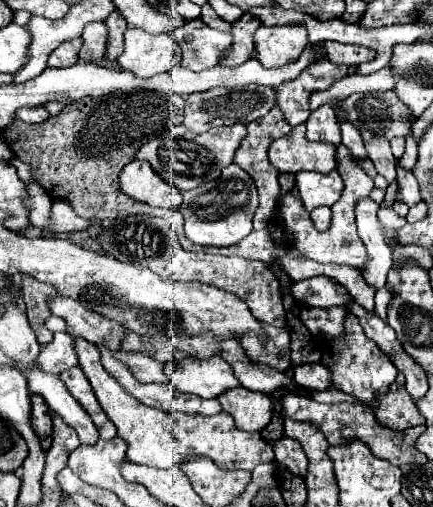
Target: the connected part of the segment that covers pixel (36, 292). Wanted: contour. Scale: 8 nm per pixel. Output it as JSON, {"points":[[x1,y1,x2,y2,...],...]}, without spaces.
{"points":[[21,275,21,293,23,293,23,301,27,305,29,323,33,325,33,331,37,333,37,341,41,345,45,341,51,341,53,333,49,333,49,329,43,325,43,321,45,321,45,317,51,315,49,307,47,307,47,299,53,297,57,291,49,283,39,283,31,275]]}

